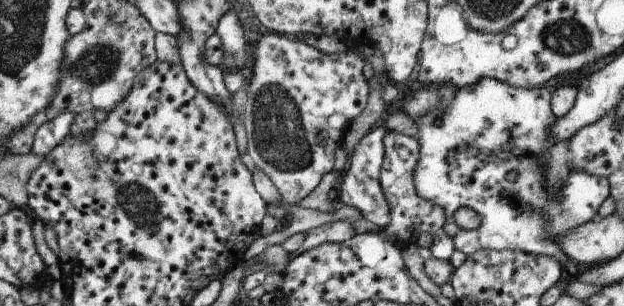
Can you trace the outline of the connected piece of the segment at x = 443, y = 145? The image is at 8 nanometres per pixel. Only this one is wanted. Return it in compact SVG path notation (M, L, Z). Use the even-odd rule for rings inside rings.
M484 78L475 84L457 88L442 108L432 108L414 121L418 144L418 159L412 169L411 179L414 193L420 199L442 209L444 223L440 232L447 235L453 248L466 257L480 250L518 250L525 254L551 257L562 266L568 258L555 238L561 238L565 231L596 217L599 206L608 196L606 178L569 169L556 193L552 196L548 194L546 165L540 160L540 156L556 143L552 136L552 126L557 118L553 116L550 107L550 93L549 86L515 88L492 78ZM435 119L439 119L441 123L435 125ZM510 170L518 174L513 183L505 181L505 174ZM459 207L470 208L480 218L480 225L476 229L463 230L455 226L453 213Z

